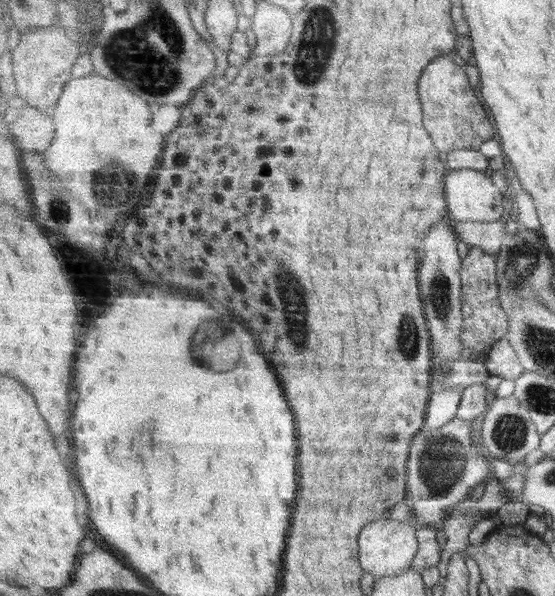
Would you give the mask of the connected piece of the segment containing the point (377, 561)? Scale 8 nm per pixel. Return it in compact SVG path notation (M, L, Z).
M413 519L403 522L395 520L377 520L365 528L361 534L361 564L367 573L371 573L374 579L385 577L397 577L407 571L416 559L419 552L419 541L416 536L418 524Z

